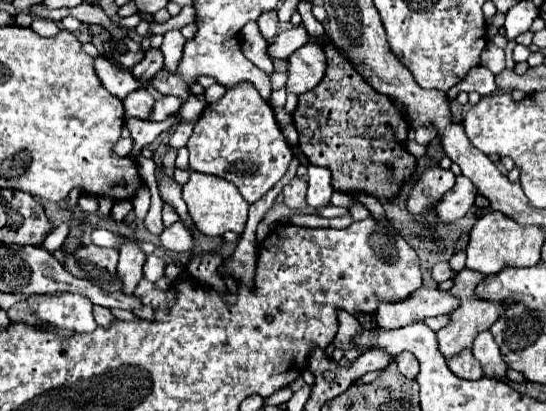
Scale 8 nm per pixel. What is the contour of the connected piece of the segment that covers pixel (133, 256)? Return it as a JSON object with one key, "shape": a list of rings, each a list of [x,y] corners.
{"shape":[[[131,236],[121,248],[119,248],[119,266],[117,272],[123,280],[123,292],[125,294],[133,294],[133,288],[139,284],[139,280],[143,278],[143,264],[147,254],[135,246],[137,238]]]}

